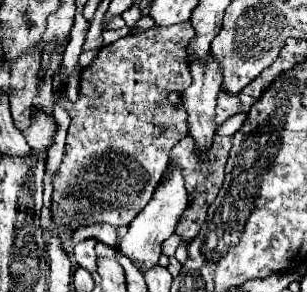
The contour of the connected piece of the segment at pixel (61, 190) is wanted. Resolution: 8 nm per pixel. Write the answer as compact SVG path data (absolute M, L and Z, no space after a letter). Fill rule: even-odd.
M189 21L171 27L153 27L145 33L131 33L101 47L93 63L81 71L79 99L75 103L61 95L59 105L69 113L71 125L63 161L53 177L51 221L59 227L59 231L77 231L95 223L109 223L115 227L129 225L149 203L163 171L167 169L171 147L187 135L187 111L183 103L179 103L179 107L171 107L167 95L171 91L183 93L191 83L189 65L183 63L187 39L191 39L191 35L193 31Z

